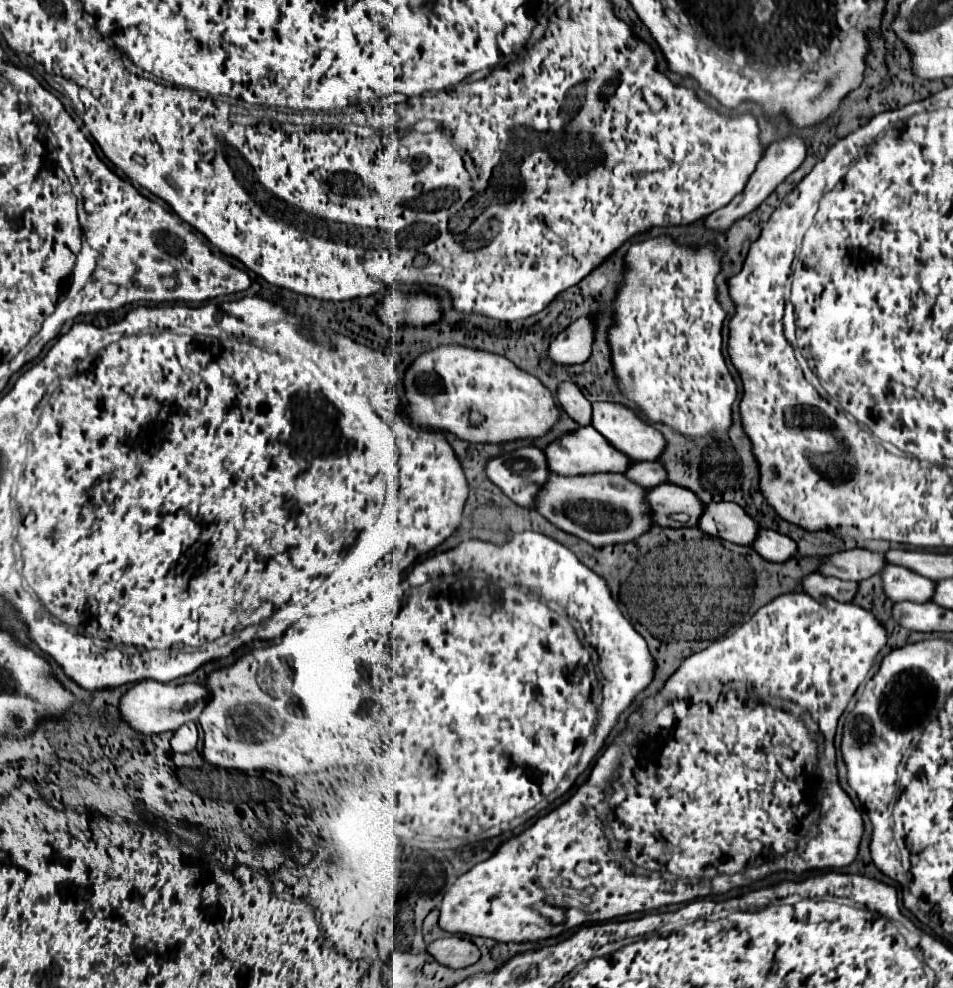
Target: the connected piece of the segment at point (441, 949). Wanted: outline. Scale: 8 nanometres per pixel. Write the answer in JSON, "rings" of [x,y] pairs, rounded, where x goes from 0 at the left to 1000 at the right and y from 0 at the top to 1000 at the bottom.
{"rings":[[[468,947],[468,949],[453,951],[447,957],[447,962],[462,976],[472,978],[472,980],[487,980],[487,978],[502,974],[502,970],[504,970],[504,962],[489,947]]]}

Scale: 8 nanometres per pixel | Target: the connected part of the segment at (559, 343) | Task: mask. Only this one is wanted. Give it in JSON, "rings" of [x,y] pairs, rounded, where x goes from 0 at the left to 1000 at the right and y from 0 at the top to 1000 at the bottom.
{"rings":[[[607,322],[604,326],[600,326],[577,346],[575,364],[583,368],[609,368],[617,364],[623,344],[621,332],[623,332],[621,322]]]}

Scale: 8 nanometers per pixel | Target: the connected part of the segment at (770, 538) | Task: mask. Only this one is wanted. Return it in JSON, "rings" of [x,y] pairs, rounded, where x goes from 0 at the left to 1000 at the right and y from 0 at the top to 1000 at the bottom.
{"rings":[[[808,534],[795,536],[795,543],[789,549],[789,555],[808,569],[823,569],[827,567],[827,563],[835,561],[835,549]]]}

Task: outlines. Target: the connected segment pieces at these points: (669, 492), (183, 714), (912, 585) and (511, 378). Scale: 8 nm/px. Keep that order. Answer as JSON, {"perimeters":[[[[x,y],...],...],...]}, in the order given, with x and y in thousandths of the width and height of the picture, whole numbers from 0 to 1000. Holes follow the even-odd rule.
{"perimeters":[[[[697,488],[688,494],[678,496],[678,510],[682,514],[682,526],[690,532],[730,532],[737,510],[722,498],[722,494],[714,494],[709,490]]],[[[145,690],[134,700],[128,702],[124,721],[128,731],[149,745],[183,741],[193,731],[206,731],[214,713],[218,709],[218,698],[212,692],[170,692],[170,690]]],[[[928,571],[925,579],[925,595],[928,601],[936,609],[955,607],[955,609],[967,609],[978,605],[978,587],[940,571]]],[[[481,348],[460,350],[455,354],[437,360],[437,364],[424,377],[422,389],[424,389],[424,403],[426,403],[424,415],[434,429],[468,435],[491,447],[523,449],[541,443],[562,443],[573,439],[588,421],[588,411],[583,409],[581,399],[565,383],[541,372],[529,360],[481,350]],[[495,421],[499,421],[504,427],[497,427]]]]}

